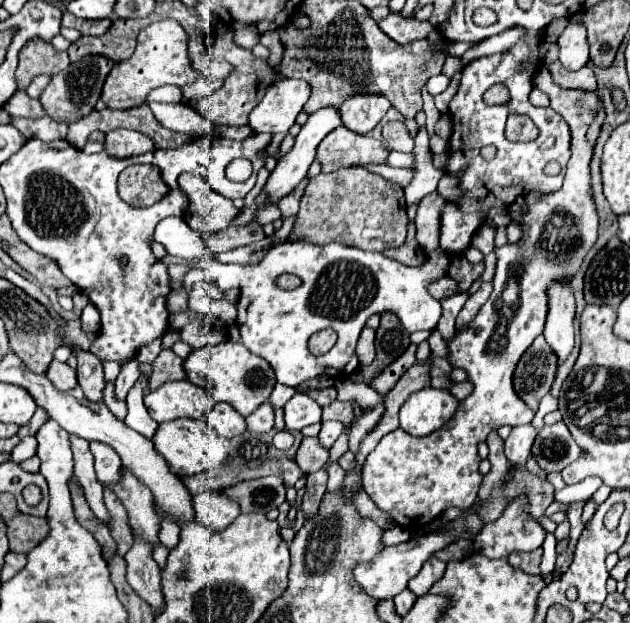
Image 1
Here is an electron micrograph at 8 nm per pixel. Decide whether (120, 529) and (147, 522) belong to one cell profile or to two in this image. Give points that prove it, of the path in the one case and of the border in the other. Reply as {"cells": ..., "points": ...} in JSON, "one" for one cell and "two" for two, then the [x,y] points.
{"cells":"two","points":[[106,486],[109,490],[115,492],[117,498],[119,498],[119,500],[123,503],[123,506],[125,506],[128,514],[128,523],[133,530]]}

